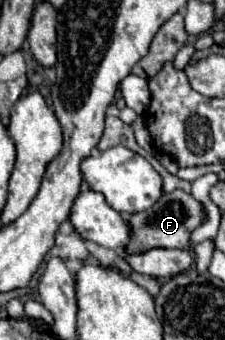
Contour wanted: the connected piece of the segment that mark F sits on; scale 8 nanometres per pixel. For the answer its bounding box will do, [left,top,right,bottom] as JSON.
[124,191,202,253]

